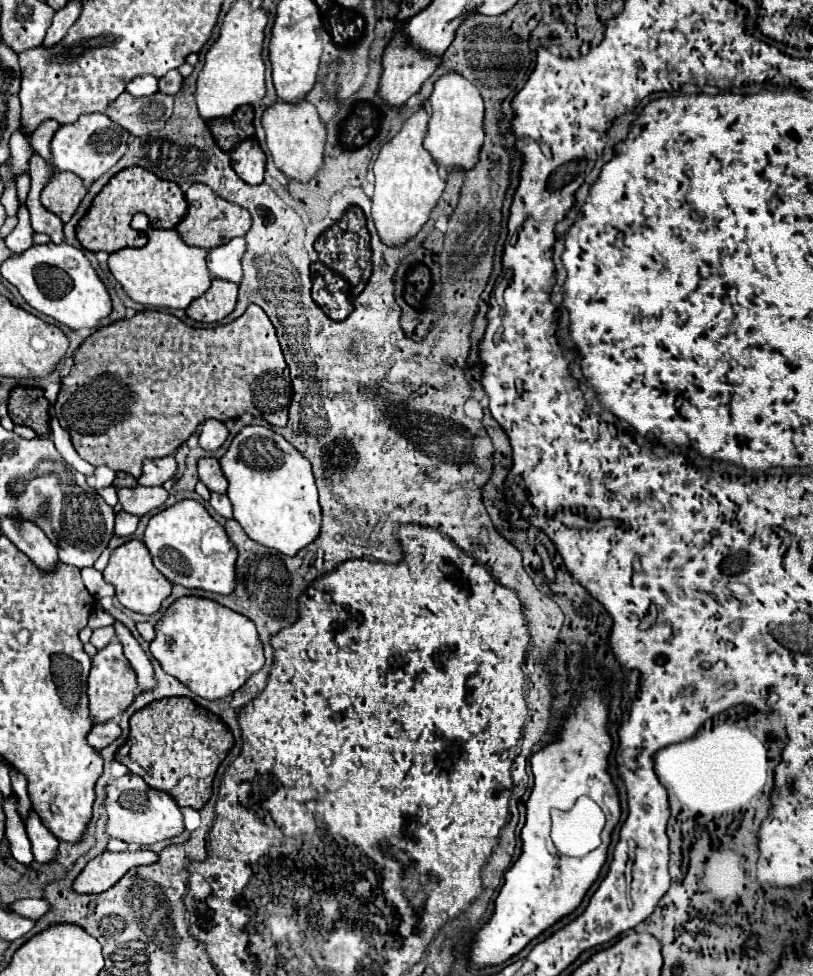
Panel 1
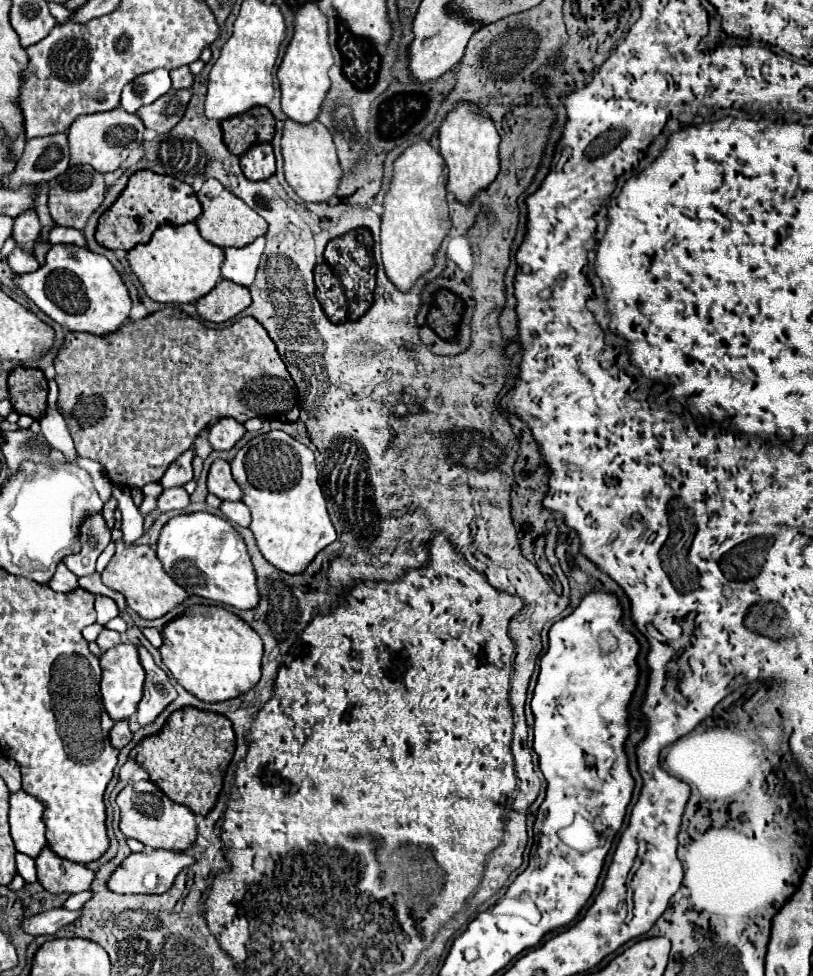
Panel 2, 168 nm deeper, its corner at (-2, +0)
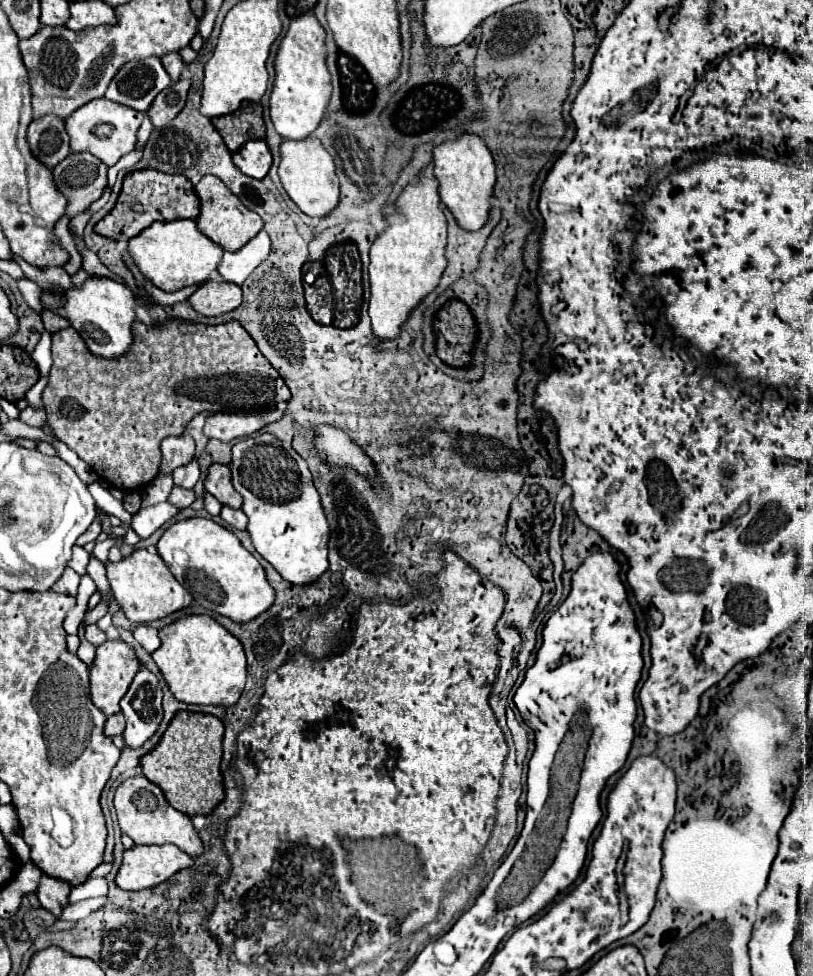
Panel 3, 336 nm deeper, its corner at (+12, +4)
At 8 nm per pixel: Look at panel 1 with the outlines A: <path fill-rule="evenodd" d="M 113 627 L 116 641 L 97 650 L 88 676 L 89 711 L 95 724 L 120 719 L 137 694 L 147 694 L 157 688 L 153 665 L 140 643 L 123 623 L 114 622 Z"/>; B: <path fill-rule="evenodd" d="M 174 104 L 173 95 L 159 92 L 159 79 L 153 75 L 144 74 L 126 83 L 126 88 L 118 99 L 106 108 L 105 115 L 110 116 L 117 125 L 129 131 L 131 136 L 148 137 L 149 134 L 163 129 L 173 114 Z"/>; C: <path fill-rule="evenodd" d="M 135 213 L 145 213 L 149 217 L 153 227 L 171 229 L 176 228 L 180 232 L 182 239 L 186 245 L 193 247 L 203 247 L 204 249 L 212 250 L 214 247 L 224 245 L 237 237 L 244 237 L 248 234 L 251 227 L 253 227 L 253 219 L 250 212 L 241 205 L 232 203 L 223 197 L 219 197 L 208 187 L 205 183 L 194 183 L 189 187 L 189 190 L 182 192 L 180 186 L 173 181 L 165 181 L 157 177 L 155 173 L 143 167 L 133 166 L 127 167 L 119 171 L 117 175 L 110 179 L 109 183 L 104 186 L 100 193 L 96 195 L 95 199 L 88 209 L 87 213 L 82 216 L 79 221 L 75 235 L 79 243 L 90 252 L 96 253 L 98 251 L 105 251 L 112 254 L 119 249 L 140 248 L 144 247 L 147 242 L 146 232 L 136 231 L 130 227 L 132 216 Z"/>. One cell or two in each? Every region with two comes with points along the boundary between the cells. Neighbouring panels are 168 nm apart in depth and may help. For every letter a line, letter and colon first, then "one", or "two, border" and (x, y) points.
A: two, border (116, 641), (122, 646), (123, 654), (133, 668), (139, 693)
B: two, border (125, 89), (136, 98), (158, 92)
C: two, border (185, 192), (184, 195), (188, 203), (187, 210), (183, 218), (174, 227)

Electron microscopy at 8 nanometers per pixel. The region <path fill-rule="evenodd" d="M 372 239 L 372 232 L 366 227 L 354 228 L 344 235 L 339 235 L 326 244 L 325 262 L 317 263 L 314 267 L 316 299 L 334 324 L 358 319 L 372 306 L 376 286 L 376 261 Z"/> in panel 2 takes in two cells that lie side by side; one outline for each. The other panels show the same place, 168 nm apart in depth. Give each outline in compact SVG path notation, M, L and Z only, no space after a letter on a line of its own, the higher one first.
M354 228L344 235L331 239L324 250L326 264L342 282L349 308L349 320L364 316L365 311L372 306L376 286L376 261L373 255L374 241L372 239L369 228Z
M326 262L314 267L315 296L328 319L334 324L349 320L348 303L339 278Z

